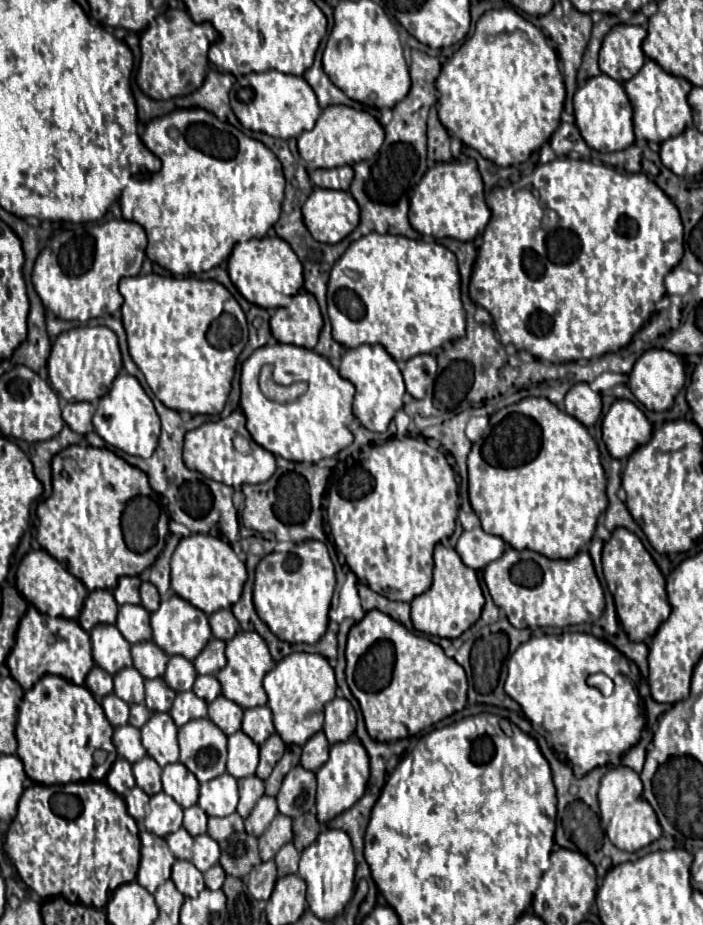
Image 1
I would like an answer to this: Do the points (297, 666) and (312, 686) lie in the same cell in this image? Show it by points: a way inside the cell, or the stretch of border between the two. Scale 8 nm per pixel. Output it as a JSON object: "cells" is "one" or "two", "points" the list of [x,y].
{"cells":"one","points":[[305,674]]}

